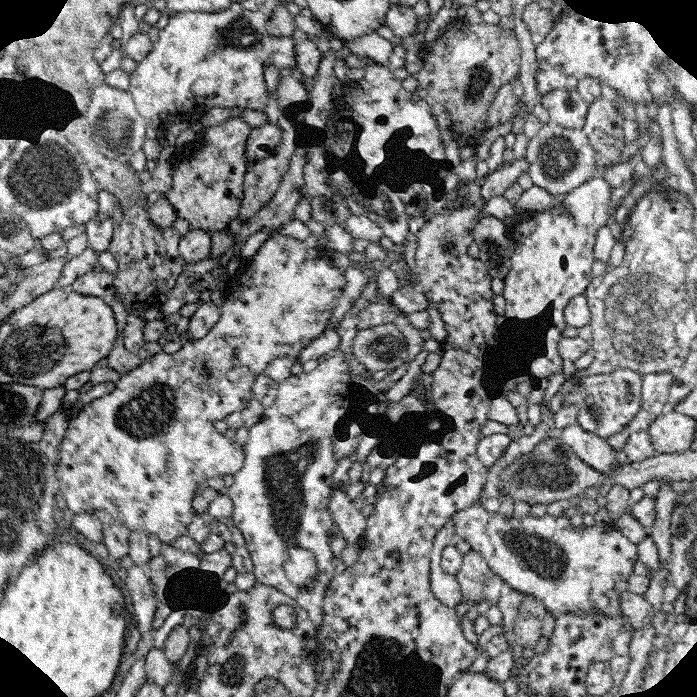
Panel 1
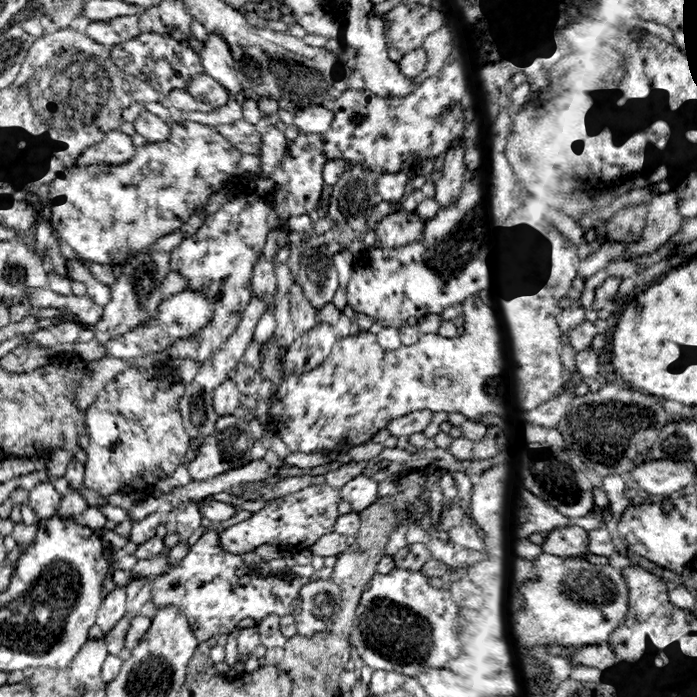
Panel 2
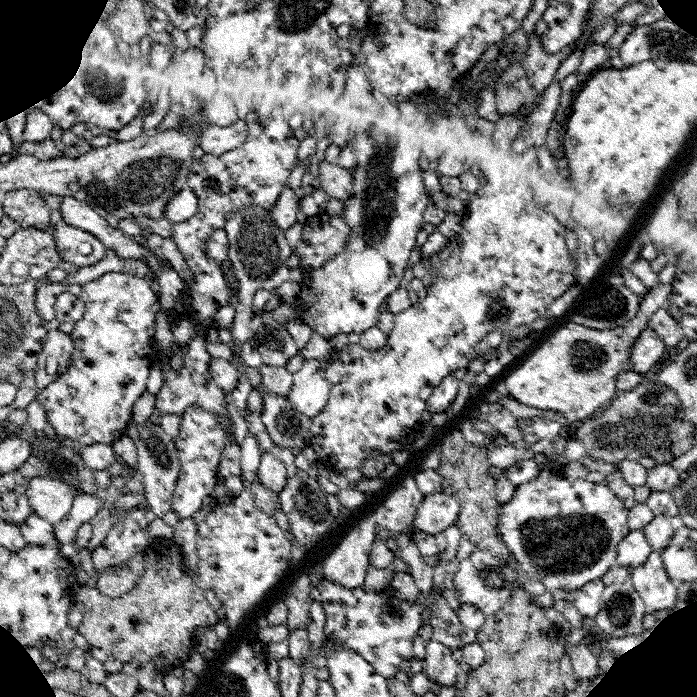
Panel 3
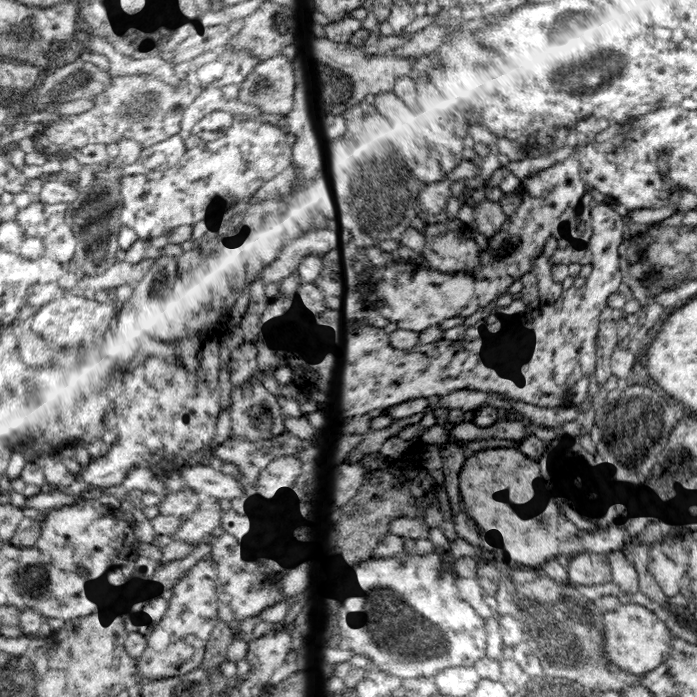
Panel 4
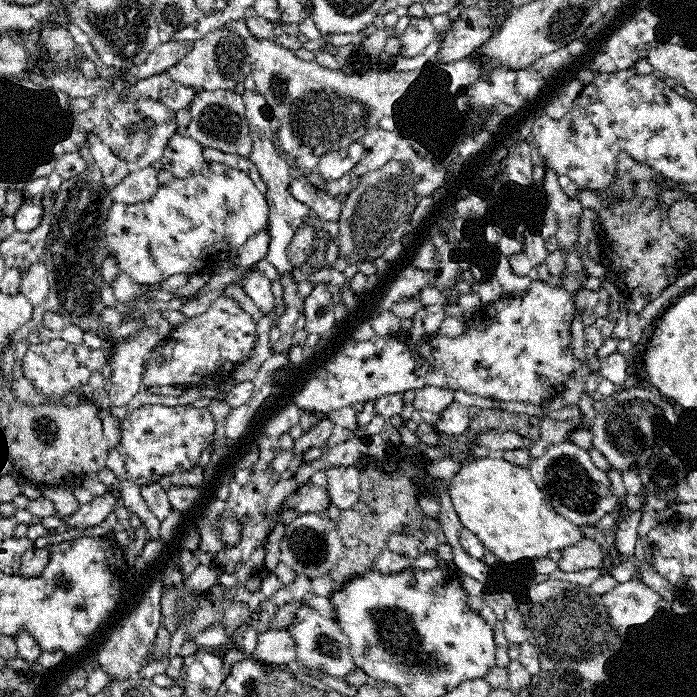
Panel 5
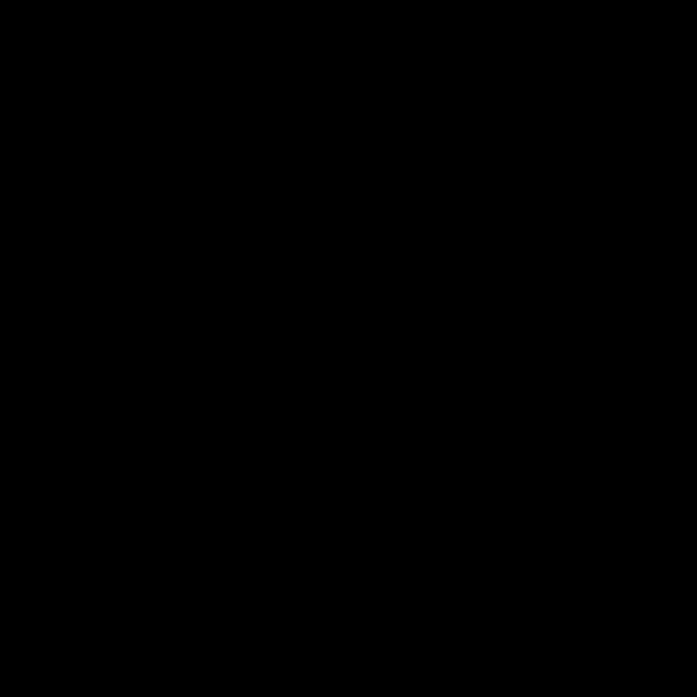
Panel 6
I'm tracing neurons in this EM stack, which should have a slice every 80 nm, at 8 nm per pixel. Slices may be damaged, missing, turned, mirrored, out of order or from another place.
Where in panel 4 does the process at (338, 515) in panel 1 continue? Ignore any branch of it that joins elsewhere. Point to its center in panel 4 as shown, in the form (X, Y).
(490, 218)

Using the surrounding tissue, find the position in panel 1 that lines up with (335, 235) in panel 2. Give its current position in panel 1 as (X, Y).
(397, 380)

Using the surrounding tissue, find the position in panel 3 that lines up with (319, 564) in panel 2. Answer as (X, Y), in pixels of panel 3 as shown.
(447, 540)

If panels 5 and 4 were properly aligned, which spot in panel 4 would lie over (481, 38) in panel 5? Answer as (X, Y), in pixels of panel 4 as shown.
(463, 29)

